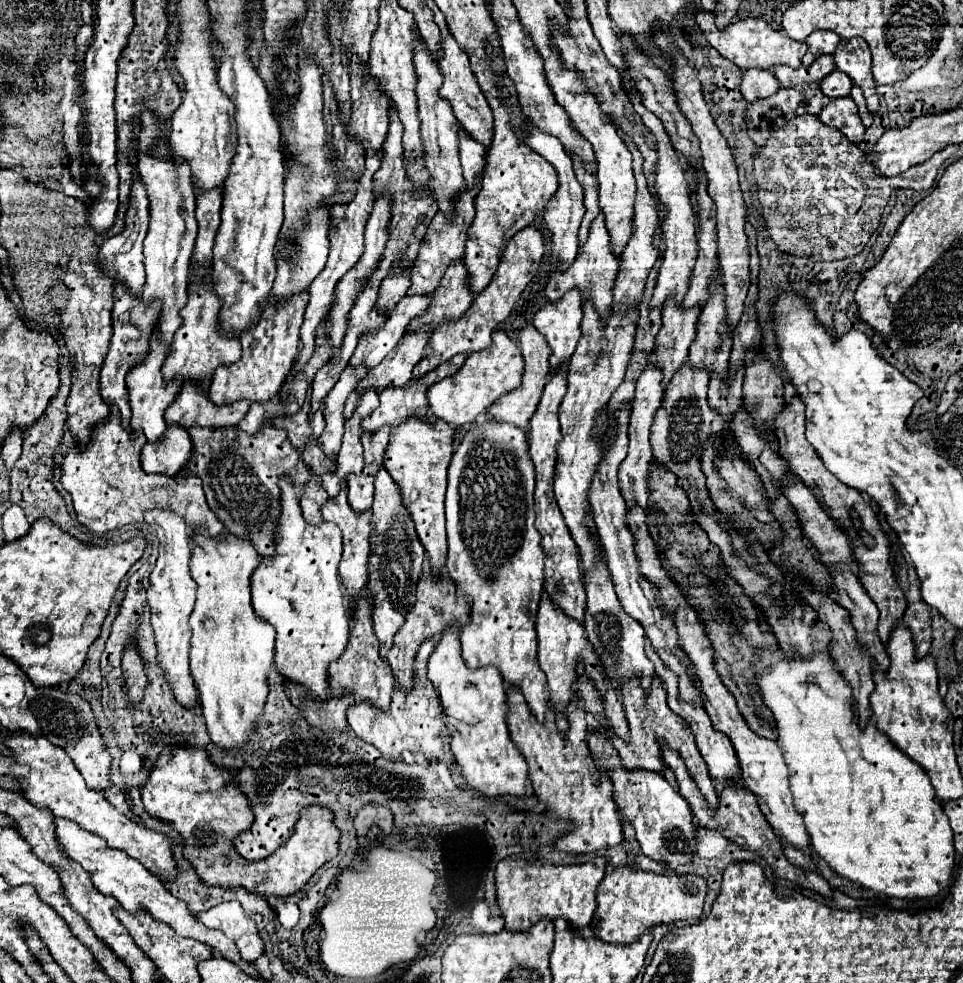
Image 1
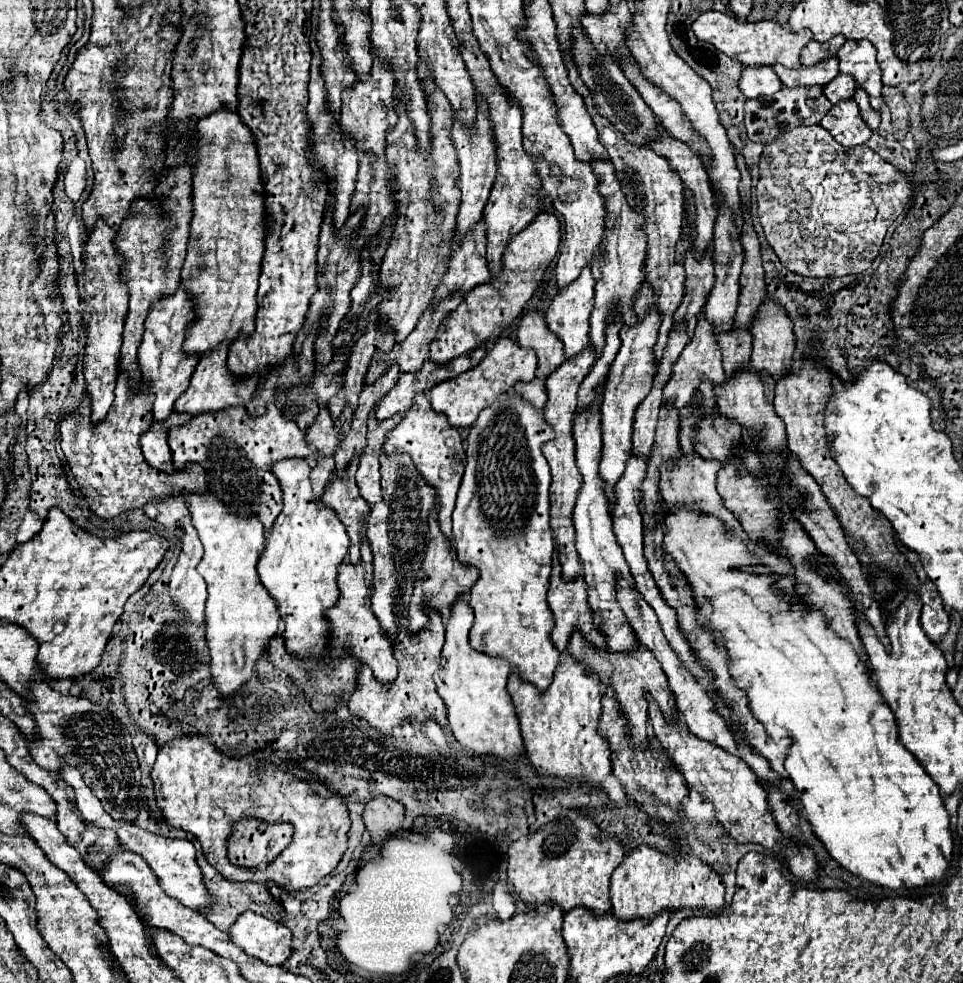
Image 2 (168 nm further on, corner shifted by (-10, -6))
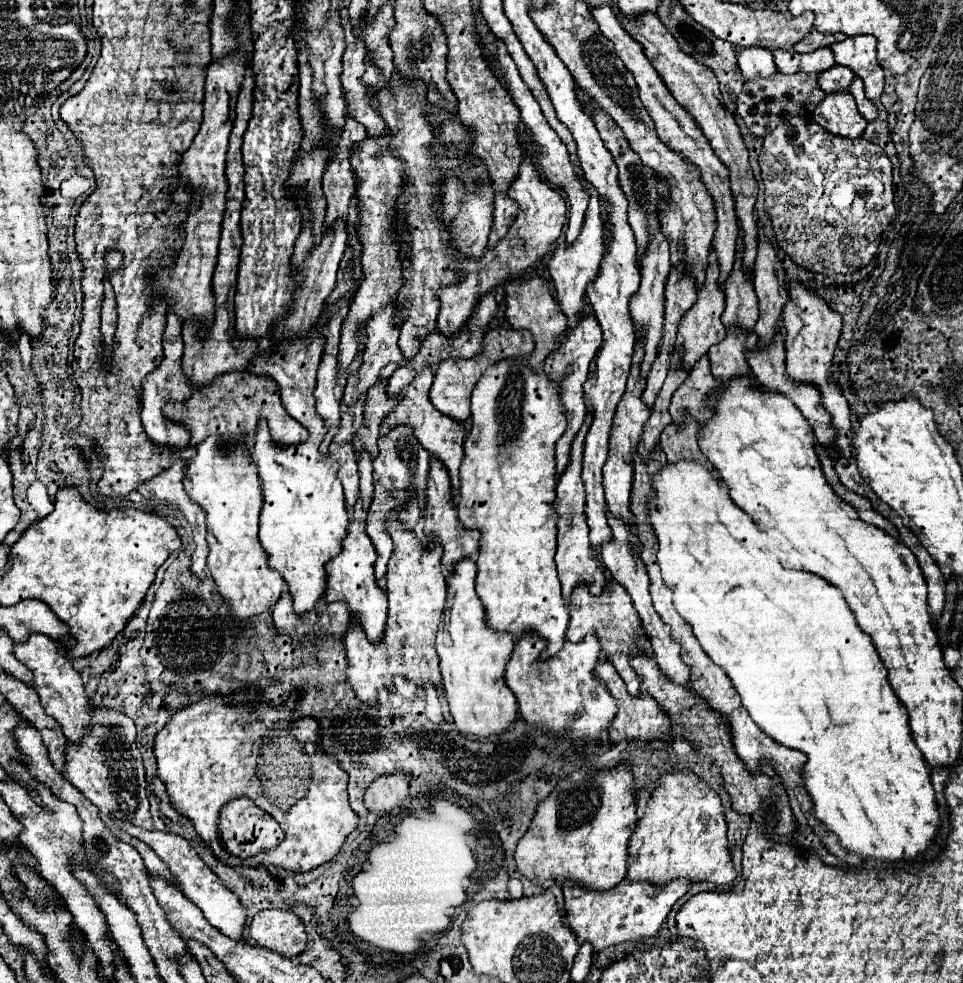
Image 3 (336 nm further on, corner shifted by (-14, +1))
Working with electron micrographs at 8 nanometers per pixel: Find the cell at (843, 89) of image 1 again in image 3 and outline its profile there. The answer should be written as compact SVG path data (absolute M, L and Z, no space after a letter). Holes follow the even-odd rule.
M832 66L826 72L822 72L818 76L818 86L830 94L830 92L838 92L838 90L846 90L850 86L850 80L854 78L854 74L850 72L850 68L846 66Z

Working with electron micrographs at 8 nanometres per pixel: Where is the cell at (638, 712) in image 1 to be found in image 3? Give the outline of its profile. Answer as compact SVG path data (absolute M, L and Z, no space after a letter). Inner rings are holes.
M610 580L606 584L606 588L602 590L602 596L592 596L590 590L586 588L586 584L578 584L570 596L568 608L570 608L570 624L568 624L566 638L570 642L580 642L590 632L590 628L594 628L594 620L598 620L598 640L602 644L604 654L608 654L608 660L612 660L612 664L616 666L620 678L628 686L628 692L640 694L640 682L636 678L634 668L630 666L630 648L638 646L642 652L646 652L646 648L650 648L650 642L640 632L642 622L638 620L638 614L634 612L630 594L620 584L616 584L614 580Z

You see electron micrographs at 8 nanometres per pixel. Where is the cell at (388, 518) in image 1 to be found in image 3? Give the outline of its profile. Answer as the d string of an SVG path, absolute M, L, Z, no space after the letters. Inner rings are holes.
M394 426L386 436L378 438L378 456L372 460L374 464L374 498L368 510L366 518L366 532L376 548L376 580L380 582L386 574L386 564L392 556L392 540L386 532L386 518L392 510L398 506L406 506L404 510L418 510L424 504L424 492L426 492L426 480L428 480L428 464L430 454L422 448L422 444L416 440L410 426ZM410 506L410 508L408 508Z

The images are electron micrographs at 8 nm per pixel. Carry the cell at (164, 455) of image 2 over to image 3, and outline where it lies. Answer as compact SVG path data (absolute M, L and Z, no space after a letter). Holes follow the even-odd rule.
M168 310L166 314L166 330L164 330L164 360L162 364L150 372L144 382L142 382L142 424L146 428L146 434L150 436L150 440L154 440L156 444L166 444L172 448L186 448L190 442L190 432L182 426L176 424L172 420L168 420L162 414L162 406L172 400L172 402L182 402L190 396L190 380L184 376L182 372L182 350L184 350L184 342L182 342L182 318L176 316L172 310Z

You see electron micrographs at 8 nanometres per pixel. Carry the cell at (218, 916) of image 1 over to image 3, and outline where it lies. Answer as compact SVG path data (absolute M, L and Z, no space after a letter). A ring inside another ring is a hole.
M262 910L252 918L250 938L286 958L294 958L306 948L302 920L290 910Z

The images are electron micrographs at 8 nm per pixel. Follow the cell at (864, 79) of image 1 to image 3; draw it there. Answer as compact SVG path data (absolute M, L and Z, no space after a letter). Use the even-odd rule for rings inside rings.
M852 36L832 46L836 64L848 66L856 76L864 80L868 100L878 100L884 90L884 70L876 62L874 36Z

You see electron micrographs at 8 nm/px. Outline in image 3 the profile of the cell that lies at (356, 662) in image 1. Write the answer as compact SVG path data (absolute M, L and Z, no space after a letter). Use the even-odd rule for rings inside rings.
M366 450L360 452L358 458L358 474L360 474L360 492L358 492L358 502L354 504L354 516L352 522L348 526L348 534L342 540L342 550L338 556L334 556L330 562L326 562L326 602L346 602L352 610L352 614L360 620L362 628L366 630L368 640L376 642L378 638L382 638L384 632L384 624L386 624L386 616L388 616L388 600L386 600L386 592L378 586L376 578L374 578L374 560L376 560L376 552L374 546L370 542L370 538L366 536L366 514L368 514L368 506L372 500L372 458Z

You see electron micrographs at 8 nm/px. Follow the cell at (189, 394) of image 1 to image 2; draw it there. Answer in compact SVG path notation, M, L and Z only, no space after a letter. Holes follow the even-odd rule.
M224 343L222 347L216 347L214 351L200 357L200 361L194 369L190 387L174 403L174 411L200 415L200 413L208 413L208 411L222 411L222 409L234 407L234 405L246 407L252 401L252 397L256 395L256 389L258 389L258 377L254 375L248 379L236 379L230 371L226 371L226 357L228 357L228 343Z

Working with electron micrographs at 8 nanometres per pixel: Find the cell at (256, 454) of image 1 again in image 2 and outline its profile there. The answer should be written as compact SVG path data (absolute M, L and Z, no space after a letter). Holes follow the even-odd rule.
M268 405L262 417L252 419L244 407L230 407L218 415L196 415L186 427L174 427L168 433L174 467L180 471L186 463L200 463L208 477L208 489L238 517L256 515L270 531L282 511L282 489L270 465L290 457L310 457L310 445L298 425L286 419L276 405Z

